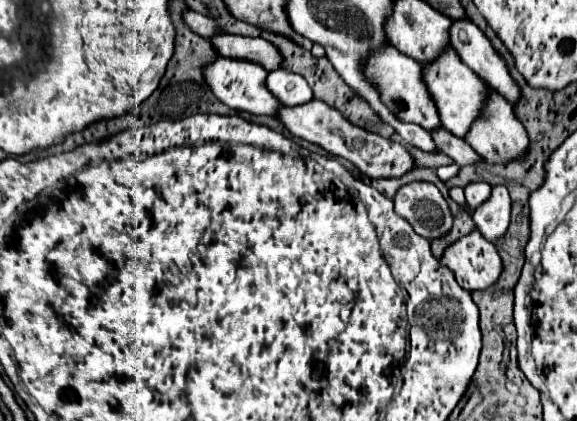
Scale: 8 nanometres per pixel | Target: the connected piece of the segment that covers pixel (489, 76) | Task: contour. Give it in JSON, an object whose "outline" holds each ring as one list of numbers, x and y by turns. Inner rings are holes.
{"outline":[[454,20,450,38,452,38,452,48,456,50,456,54,460,56,460,60,468,68,472,68,492,90,500,92,500,96,504,96,504,100,508,100,512,106,516,106,518,100,520,100,520,86,510,76,508,66,506,66,506,60,494,50,492,42,484,36,484,32,474,22,470,22,470,20]]}

